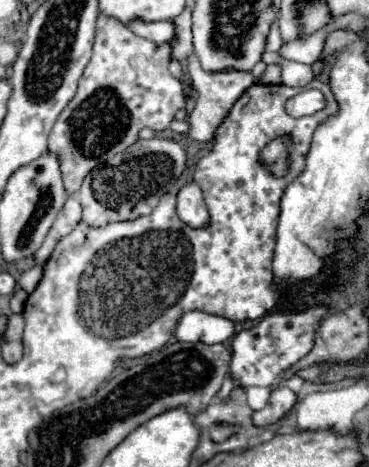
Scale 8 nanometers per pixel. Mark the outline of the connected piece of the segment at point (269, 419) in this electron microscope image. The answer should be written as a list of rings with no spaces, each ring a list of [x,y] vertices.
[[[276,387],[272,389],[267,405],[260,411],[254,411],[252,421],[254,425],[260,425],[260,427],[276,423],[280,417],[284,417],[292,409],[294,403],[296,403],[296,395],[292,389]]]

